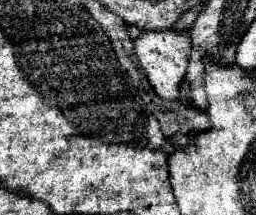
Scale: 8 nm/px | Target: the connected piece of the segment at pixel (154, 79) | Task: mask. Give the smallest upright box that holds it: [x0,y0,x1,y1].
[134,29,190,101]

